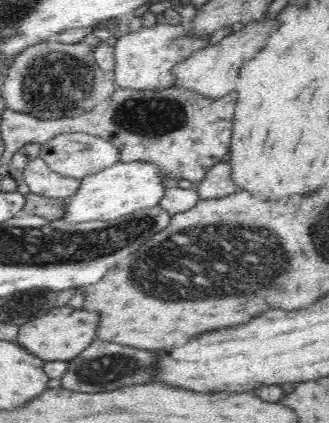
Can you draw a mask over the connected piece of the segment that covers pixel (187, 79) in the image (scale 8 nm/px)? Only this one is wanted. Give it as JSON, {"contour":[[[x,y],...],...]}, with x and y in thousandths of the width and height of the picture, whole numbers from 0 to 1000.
{"contour":[[[802,38],[790,47],[748,54],[739,69],[705,76],[663,102],[638,104],[620,116],[593,121],[578,135],[559,137],[526,158],[520,170],[532,182],[529,203],[541,210],[605,220],[614,229],[638,234],[663,234],[693,225],[693,220],[717,210],[736,151],[778,135],[778,125],[802,111],[802,102],[821,87],[821,78],[839,73],[839,69],[845,69],[839,50]]]}

